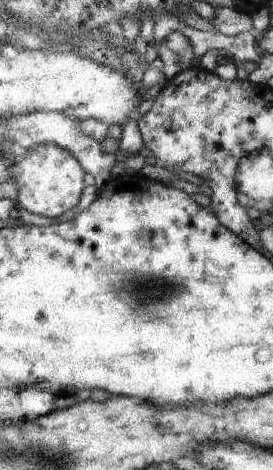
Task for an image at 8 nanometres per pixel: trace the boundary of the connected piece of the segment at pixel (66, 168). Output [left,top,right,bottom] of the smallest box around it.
[16,144,84,218]

